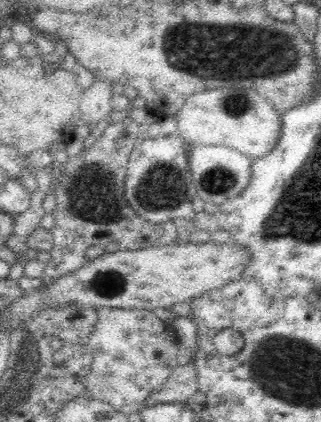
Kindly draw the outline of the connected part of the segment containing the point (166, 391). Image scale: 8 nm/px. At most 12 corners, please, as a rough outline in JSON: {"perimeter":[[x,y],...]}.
{"perimeter":[[180,363],[143,406],[191,403],[197,370]]}

